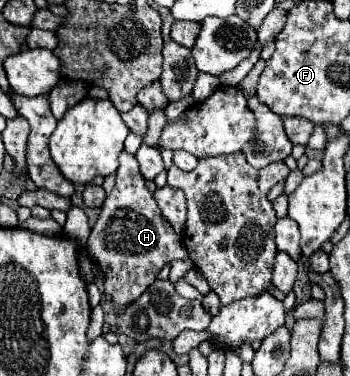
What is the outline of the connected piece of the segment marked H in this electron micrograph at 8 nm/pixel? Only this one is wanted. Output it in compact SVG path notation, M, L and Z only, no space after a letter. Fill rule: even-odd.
M125 151L119 155L115 187L107 195L97 223L91 229L87 249L101 269L105 293L111 295L113 307L117 311L125 309L125 305L139 299L141 293L157 279L159 271L165 265L187 257L181 235L177 235L173 227L167 221L163 221L155 197L145 187L145 179L139 173L135 155L129 155Z

